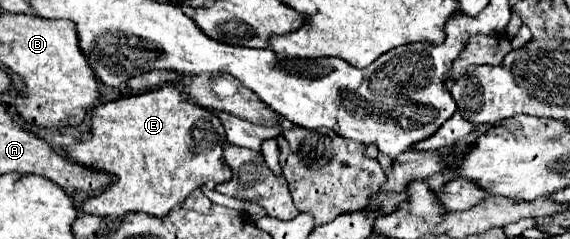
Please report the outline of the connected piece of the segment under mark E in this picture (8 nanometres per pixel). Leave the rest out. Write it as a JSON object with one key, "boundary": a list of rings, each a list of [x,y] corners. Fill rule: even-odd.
{"boundary":[[[161,86],[159,90],[119,98],[91,110],[87,140],[63,146],[63,152],[73,162],[107,172],[115,180],[105,192],[89,196],[81,204],[85,214],[115,220],[125,212],[145,212],[163,218],[205,182],[229,180],[229,166],[221,160],[225,130],[217,116],[181,98],[183,94],[177,88]]]}

